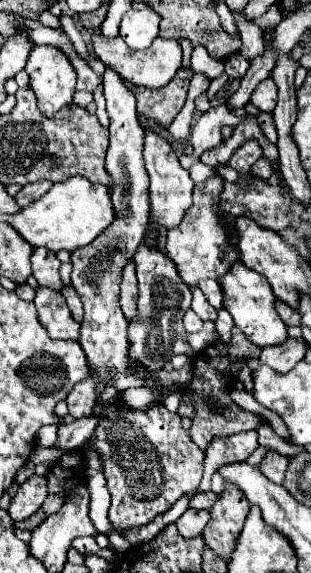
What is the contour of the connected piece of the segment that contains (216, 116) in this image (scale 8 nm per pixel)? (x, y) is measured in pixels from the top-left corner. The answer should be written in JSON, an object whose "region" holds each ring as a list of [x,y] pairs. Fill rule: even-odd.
{"region":[[[221,103],[217,107],[211,107],[207,113],[203,113],[199,117],[199,121],[193,125],[191,129],[191,145],[195,147],[193,155],[182,155],[179,161],[185,169],[189,169],[205,149],[213,149],[217,147],[223,139],[221,139],[221,127],[223,125],[237,125],[239,121],[243,121],[246,116],[235,117],[231,113],[229,103]],[[201,137],[201,139],[199,139]]]}

